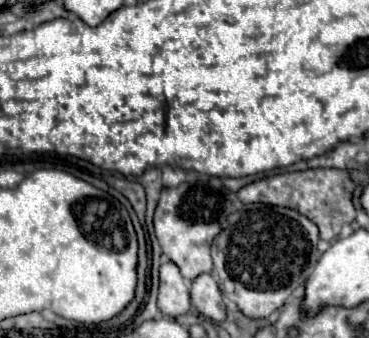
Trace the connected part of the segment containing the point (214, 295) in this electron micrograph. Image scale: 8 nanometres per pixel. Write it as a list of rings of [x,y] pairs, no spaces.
[[[211,274],[197,276],[191,282],[191,304],[209,320],[223,322],[227,318],[227,308],[223,302],[223,294]]]

